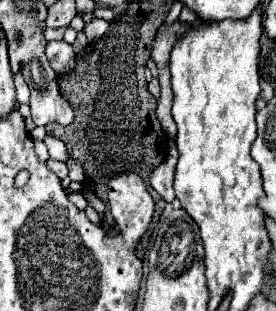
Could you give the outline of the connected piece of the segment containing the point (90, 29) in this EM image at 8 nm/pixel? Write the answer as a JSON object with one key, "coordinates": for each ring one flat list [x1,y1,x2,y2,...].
{"coordinates":[[93,18,89,24,85,24,85,28,83,28,83,32,85,32,85,36,87,36,87,40,99,40,103,34,105,34,105,30,109,28,109,22,105,22,105,20,99,20,99,18]]}

